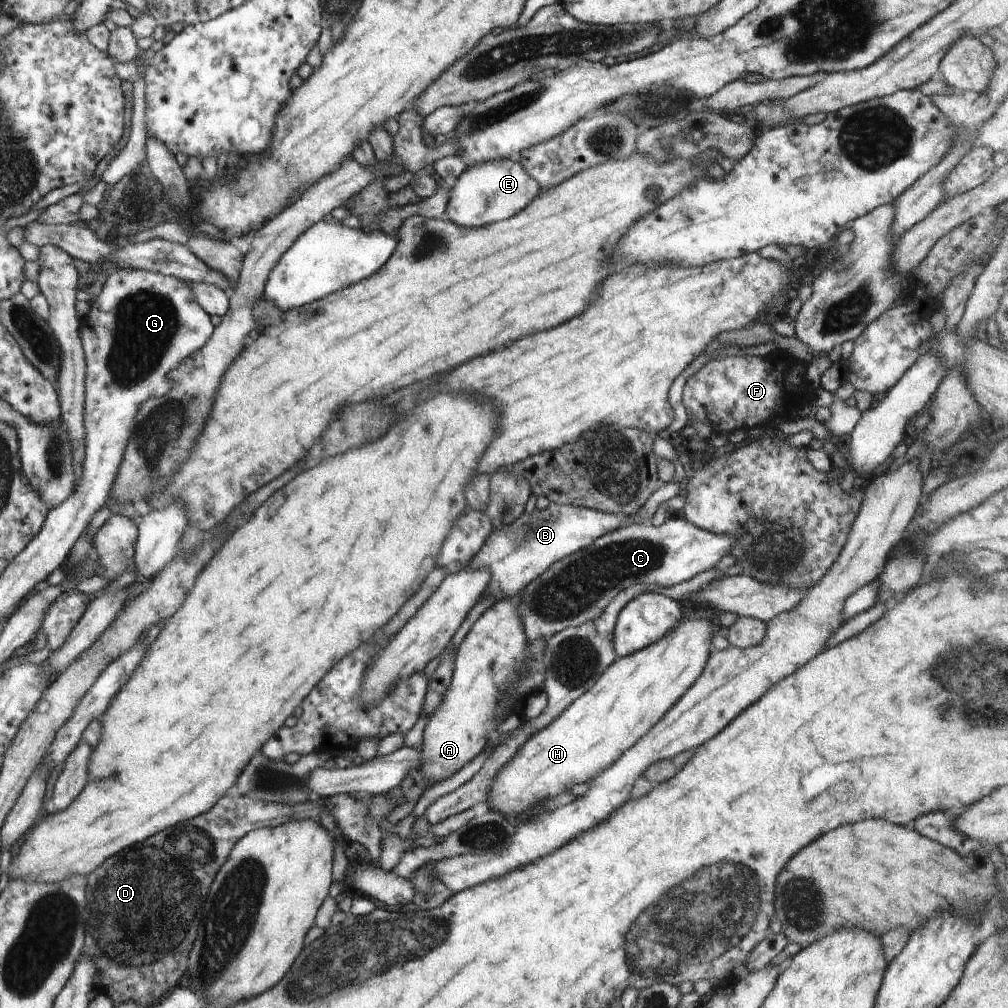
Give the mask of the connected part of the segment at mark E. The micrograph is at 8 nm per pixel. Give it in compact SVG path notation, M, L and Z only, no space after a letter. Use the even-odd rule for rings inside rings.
M511 159L468 166L468 169L451 183L452 190L444 217L466 228L480 228L516 216L540 194L541 189L522 165Z

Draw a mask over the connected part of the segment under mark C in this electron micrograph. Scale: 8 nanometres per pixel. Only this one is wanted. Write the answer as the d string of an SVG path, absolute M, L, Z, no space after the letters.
M666 519L660 526L630 524L597 538L574 552L526 585L518 602L518 616L527 641L554 636L568 627L580 626L602 616L614 598L632 584L671 587L714 568L730 554L736 538L714 534L690 524L686 519Z

